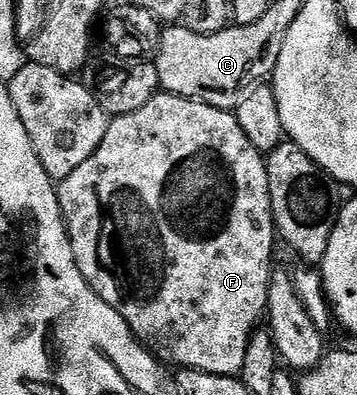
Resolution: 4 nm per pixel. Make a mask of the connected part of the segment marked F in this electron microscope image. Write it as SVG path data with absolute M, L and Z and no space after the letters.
M158 92L150 102L143 104L143 108L139 108L139 112L116 115L109 123L107 136L103 136L103 144L99 144L99 148L95 148L95 152L87 156L87 160L83 160L83 164L79 164L79 168L75 168L71 176L64 178L56 191L79 272L83 272L93 291L107 300L107 304L111 304L111 308L115 308L115 312L119 312L123 320L127 320L131 332L141 345L158 362L170 367L173 365L173 368L211 372L219 376L240 375L243 360L247 357L247 344L253 339L253 331L258 329L260 322L257 321L260 318L262 321L265 314L269 276L275 266L275 227L265 158L255 148L255 144L251 144L251 140L243 136L243 128L239 128L236 113L178 94Z

